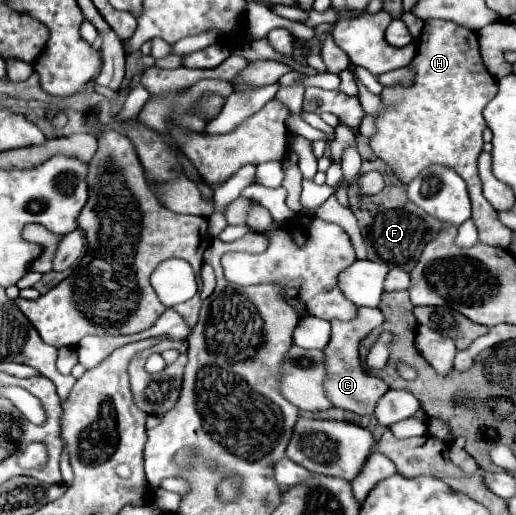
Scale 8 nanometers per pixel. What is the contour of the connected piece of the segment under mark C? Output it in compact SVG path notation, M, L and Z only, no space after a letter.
M358 308L356 318L352 318L352 320L332 320L332 336L324 348L324 358L326 358L324 392L334 406L356 412L360 416L372 416L376 402L388 390L388 386L380 378L368 376L364 372L364 368L360 364L360 356L358 356L360 340L364 336L368 336L382 322L384 322L384 316L378 308Z

